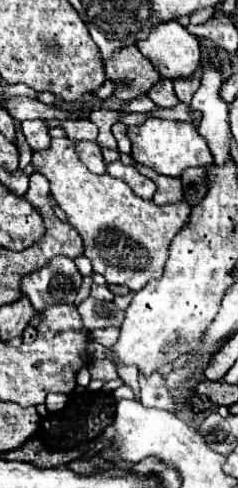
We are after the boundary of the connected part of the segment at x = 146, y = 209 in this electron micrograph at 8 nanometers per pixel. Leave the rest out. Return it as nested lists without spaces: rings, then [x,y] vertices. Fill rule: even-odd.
[[[66,137],[52,139],[48,149],[34,151],[28,173],[32,169],[50,181],[58,207],[68,215],[68,223],[84,241],[84,255],[92,261],[94,273],[100,273],[106,283],[126,285],[130,291],[140,291],[150,279],[162,277],[168,247],[190,215],[186,203],[180,201],[158,207],[154,201],[136,199],[122,179],[108,173],[90,173],[82,161],[76,159],[74,141]]]

